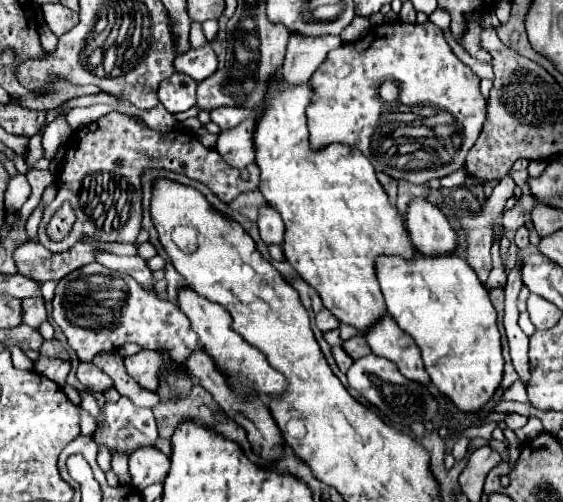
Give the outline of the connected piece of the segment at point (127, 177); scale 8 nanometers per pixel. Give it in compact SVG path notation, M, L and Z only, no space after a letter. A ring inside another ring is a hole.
M112 111L98 121L74 131L66 143L66 157L62 169L56 173L56 199L44 209L38 235L40 243L52 253L62 253L74 247L80 235L90 235L96 241L122 241L136 243L136 235L140 233L140 173L144 167L170 169L176 173L184 173L192 179L206 183L222 201L230 203L240 193L244 193L250 185L258 187L258 167L248 165L250 177L244 179L242 171L226 165L216 149L206 149L196 133L188 133L180 127L160 133L148 129L144 123L126 117L124 113ZM68 201L76 213L76 223L70 233L62 241L52 241L46 235L46 225L56 209Z

